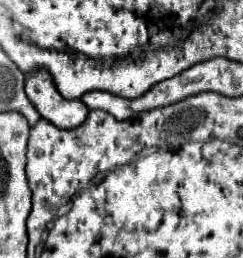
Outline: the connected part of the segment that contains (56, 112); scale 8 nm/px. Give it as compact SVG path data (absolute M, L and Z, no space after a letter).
M36 69L36 71L28 73L24 77L24 87L26 87L28 99L34 103L38 113L44 119L48 119L50 123L54 123L56 127L72 129L72 127L84 123L84 119L88 115L88 107L80 99L76 99L76 101L64 99L56 91L48 71Z

